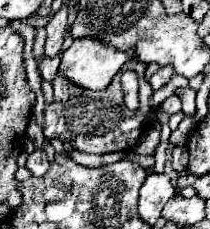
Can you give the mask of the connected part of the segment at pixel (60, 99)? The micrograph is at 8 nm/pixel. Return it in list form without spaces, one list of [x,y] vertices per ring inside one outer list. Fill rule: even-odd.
[[[137,59],[127,61],[121,69],[123,71],[133,69],[139,77],[139,109],[131,111],[125,107],[119,77],[113,77],[113,81],[101,91],[89,91],[89,89],[81,89],[81,87],[73,85],[71,81],[65,81],[65,77],[61,77],[61,73],[57,73],[57,77],[53,79],[53,103],[43,107],[45,139],[49,139],[49,141],[59,139],[63,143],[71,143],[81,153],[105,155],[105,153],[133,151],[137,147],[137,141],[143,137],[147,119],[151,115],[153,87],[149,85],[149,81],[145,77],[147,65],[141,65]]]

